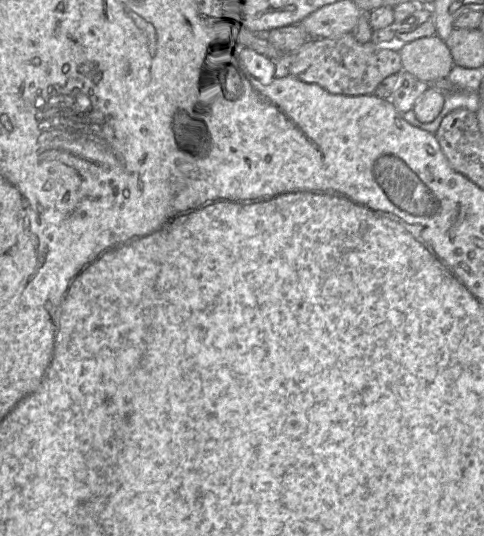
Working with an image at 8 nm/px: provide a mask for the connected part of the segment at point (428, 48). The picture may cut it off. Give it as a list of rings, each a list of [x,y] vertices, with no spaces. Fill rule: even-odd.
[[[437,35],[406,43],[398,53],[402,70],[426,83],[447,78],[455,65],[445,41]]]

